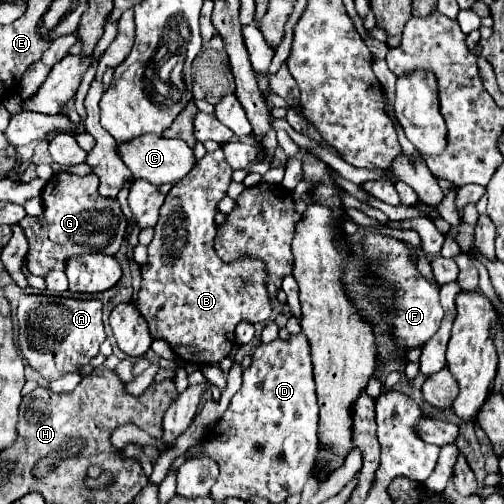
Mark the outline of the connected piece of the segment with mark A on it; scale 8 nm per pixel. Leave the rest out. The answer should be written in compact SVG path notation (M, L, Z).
M22 293L16 309L18 317L18 349L28 365L38 371L48 383L68 373L78 373L90 363L106 339L102 323L102 301L70 299L52 295Z

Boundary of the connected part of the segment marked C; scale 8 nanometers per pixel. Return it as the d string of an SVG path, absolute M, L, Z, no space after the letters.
M142 135L140 139L134 139L128 143L128 147L118 147L122 161L126 167L132 171L134 179L146 179L152 185L162 185L162 183L178 183L182 181L196 165L194 149L188 147L182 139L166 139L166 137L156 137L156 135Z

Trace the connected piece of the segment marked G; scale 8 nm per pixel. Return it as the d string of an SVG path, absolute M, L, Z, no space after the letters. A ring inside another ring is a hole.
M54 173L44 191L44 213L40 217L24 217L20 225L30 241L30 273L44 277L48 271L64 269L66 257L82 253L116 255L126 233L126 217L116 199L104 197L98 191L100 179L96 173L84 177L74 173Z

